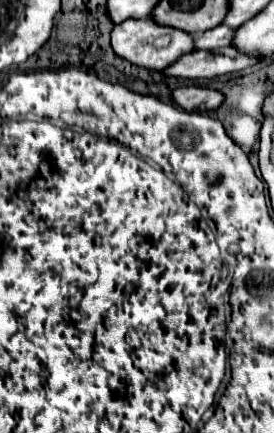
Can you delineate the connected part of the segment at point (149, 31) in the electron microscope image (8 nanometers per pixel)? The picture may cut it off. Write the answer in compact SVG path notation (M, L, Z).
M150 17L128 19L116 25L110 33L110 45L118 57L130 61L132 65L138 65L144 69L156 69L156 71L166 69L170 63L174 63L174 59L178 59L184 53L190 53L194 49L190 47L190 39L192 37L186 35L184 31L176 31L172 27L158 27Z

